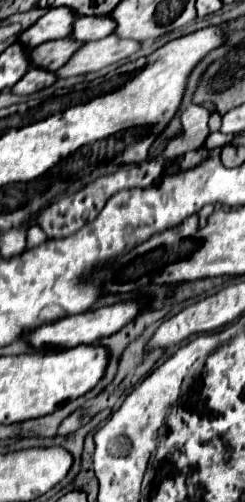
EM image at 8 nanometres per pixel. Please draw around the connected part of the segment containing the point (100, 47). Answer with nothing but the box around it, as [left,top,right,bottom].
[57,36,141,78]

